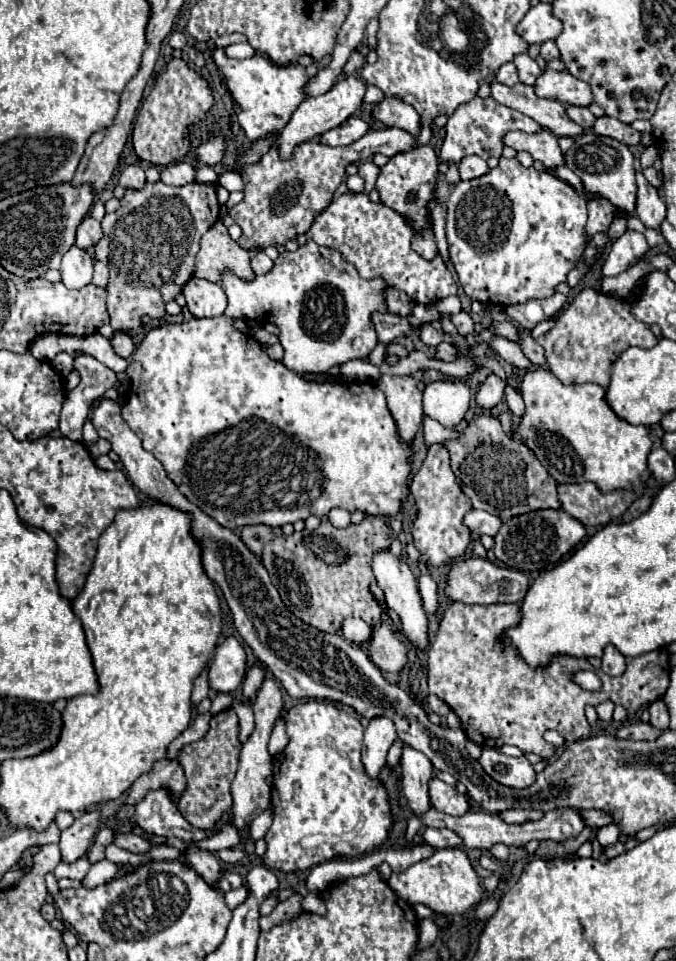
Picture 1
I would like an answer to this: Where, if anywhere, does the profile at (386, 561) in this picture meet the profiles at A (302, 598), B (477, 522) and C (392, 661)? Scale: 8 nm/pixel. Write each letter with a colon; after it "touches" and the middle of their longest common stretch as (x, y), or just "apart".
A: touches (372, 561)
B: apart
C: touches (401, 634)

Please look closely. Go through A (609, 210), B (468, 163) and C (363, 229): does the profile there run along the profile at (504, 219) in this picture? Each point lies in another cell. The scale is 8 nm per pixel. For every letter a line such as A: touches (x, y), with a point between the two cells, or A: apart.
A: touches (587, 218)
B: touches (477, 176)
C: touches (454, 272)

